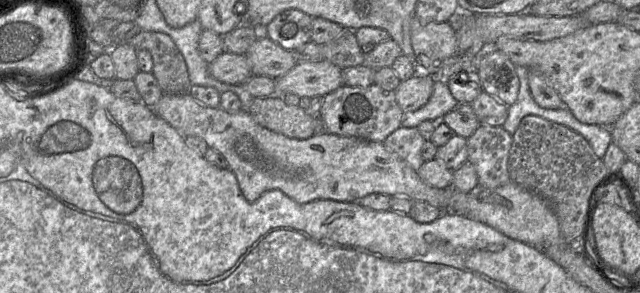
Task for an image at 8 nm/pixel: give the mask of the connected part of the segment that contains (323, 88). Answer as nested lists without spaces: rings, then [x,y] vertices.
[[[327,60],[299,62],[286,74],[274,79],[274,95],[287,93],[313,98],[326,96],[343,86],[342,69]]]

